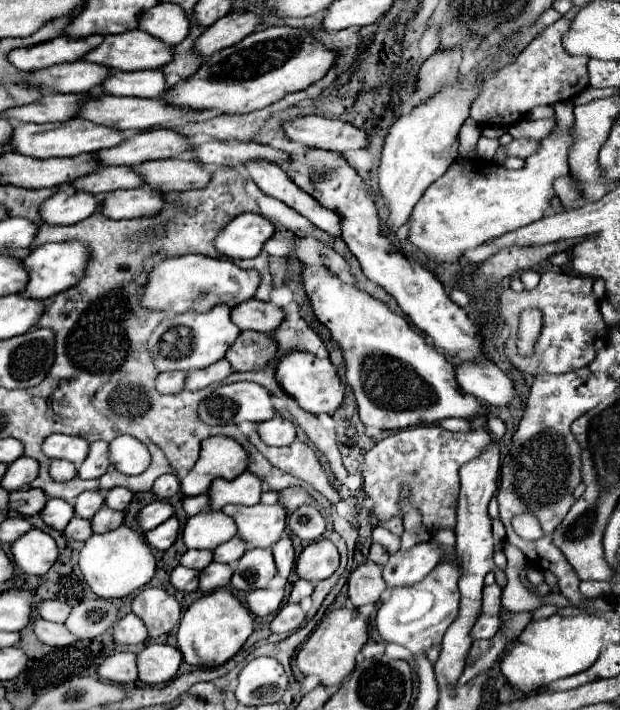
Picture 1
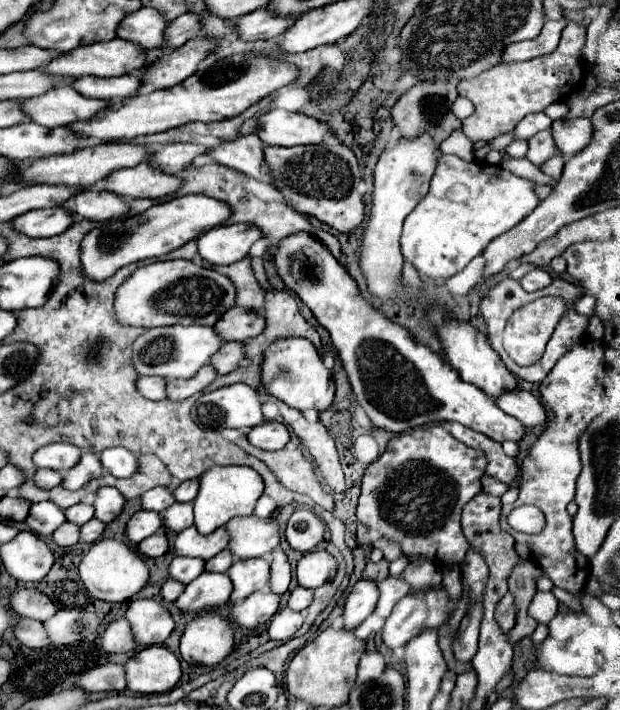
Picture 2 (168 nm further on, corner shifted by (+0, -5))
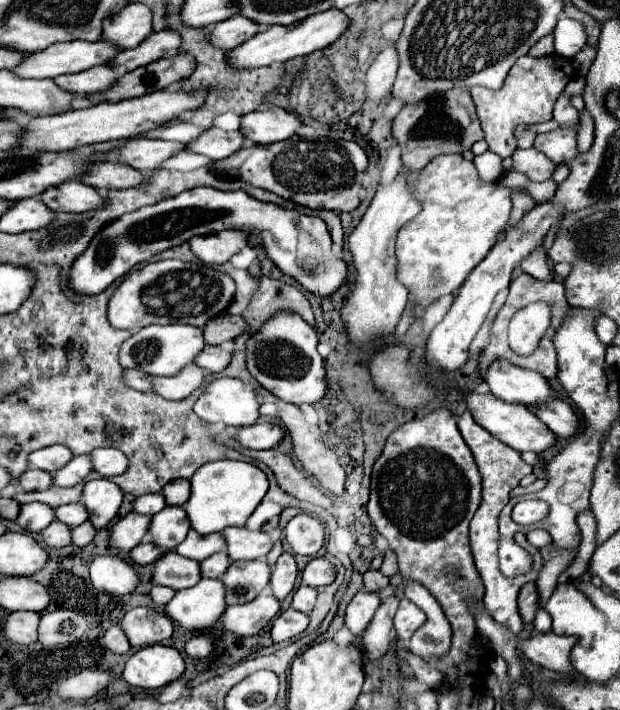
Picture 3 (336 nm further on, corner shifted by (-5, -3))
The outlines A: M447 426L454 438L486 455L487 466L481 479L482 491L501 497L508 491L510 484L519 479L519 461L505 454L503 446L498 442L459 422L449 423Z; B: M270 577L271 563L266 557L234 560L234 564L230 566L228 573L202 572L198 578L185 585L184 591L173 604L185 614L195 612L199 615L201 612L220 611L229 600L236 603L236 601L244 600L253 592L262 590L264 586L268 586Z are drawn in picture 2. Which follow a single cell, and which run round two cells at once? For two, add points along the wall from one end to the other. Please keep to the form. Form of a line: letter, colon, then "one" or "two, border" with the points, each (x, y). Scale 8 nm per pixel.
A: two, border (485, 475), (497, 479), (509, 485)
B: two, border (227, 573), (233, 585), (229, 599)

